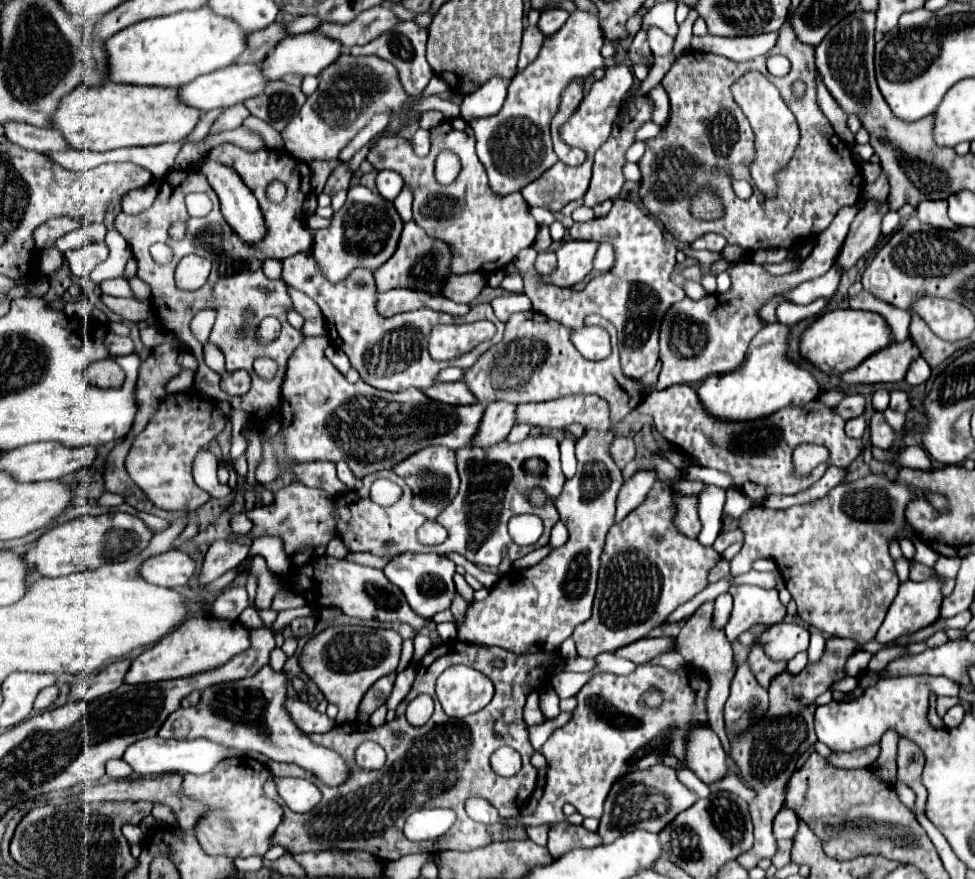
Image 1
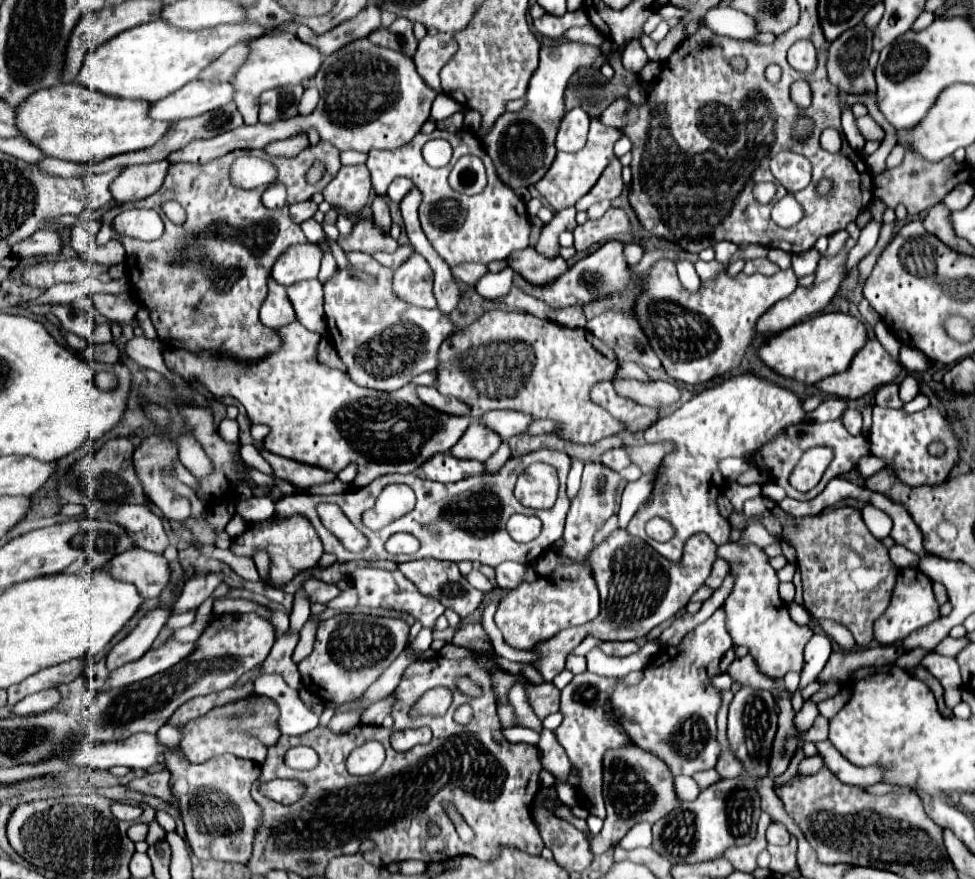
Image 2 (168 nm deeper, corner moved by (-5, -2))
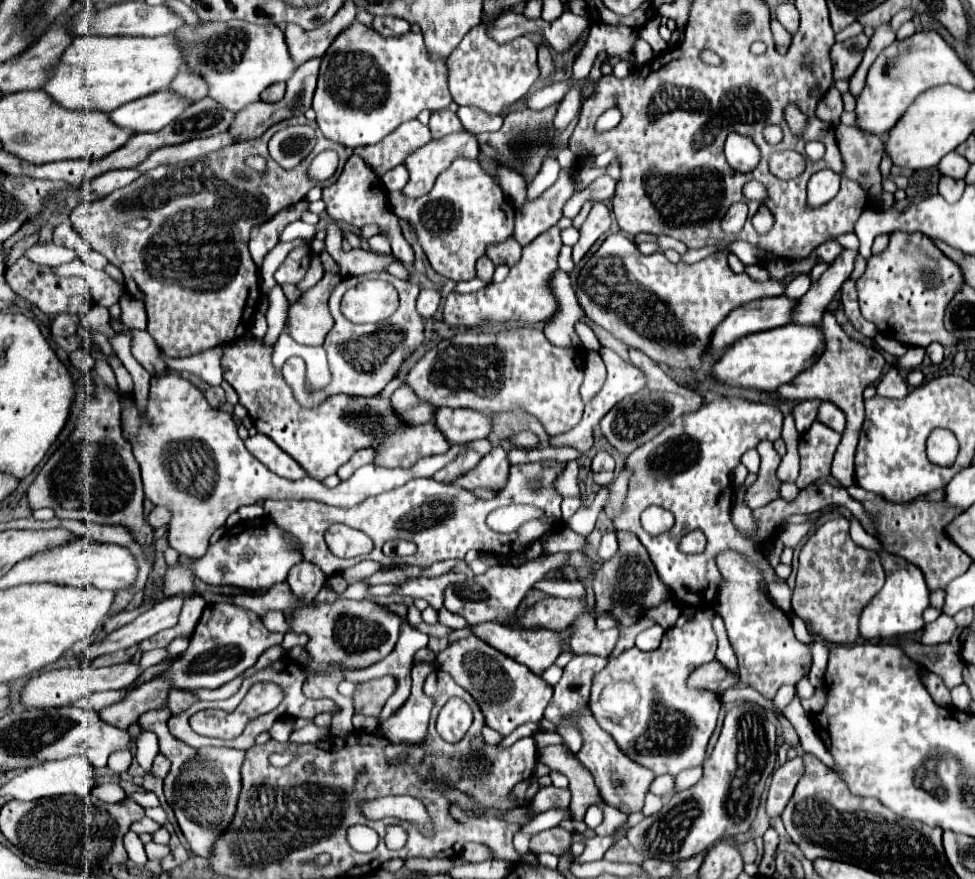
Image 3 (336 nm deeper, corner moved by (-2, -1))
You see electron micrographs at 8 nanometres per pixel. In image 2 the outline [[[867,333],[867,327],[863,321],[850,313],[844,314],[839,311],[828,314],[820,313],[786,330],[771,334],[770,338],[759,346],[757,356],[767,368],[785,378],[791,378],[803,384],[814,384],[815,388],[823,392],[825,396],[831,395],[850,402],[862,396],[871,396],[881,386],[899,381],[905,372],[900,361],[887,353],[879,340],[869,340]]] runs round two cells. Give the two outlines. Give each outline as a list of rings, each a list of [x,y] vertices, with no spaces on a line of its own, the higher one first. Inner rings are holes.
[[[820,313],[786,330],[771,334],[770,338],[759,346],[757,356],[767,368],[785,378],[815,385],[823,380],[823,377],[843,372],[854,360],[856,353],[868,342],[867,333],[863,321],[850,313]]]
[[[868,339],[868,342],[856,353],[854,360],[843,372],[823,377],[823,380],[815,383],[815,388],[823,392],[825,396],[831,395],[850,402],[862,396],[871,396],[876,389],[885,384],[899,381],[903,372],[905,369],[900,365],[900,361],[895,360],[890,353],[886,352],[879,340]]]

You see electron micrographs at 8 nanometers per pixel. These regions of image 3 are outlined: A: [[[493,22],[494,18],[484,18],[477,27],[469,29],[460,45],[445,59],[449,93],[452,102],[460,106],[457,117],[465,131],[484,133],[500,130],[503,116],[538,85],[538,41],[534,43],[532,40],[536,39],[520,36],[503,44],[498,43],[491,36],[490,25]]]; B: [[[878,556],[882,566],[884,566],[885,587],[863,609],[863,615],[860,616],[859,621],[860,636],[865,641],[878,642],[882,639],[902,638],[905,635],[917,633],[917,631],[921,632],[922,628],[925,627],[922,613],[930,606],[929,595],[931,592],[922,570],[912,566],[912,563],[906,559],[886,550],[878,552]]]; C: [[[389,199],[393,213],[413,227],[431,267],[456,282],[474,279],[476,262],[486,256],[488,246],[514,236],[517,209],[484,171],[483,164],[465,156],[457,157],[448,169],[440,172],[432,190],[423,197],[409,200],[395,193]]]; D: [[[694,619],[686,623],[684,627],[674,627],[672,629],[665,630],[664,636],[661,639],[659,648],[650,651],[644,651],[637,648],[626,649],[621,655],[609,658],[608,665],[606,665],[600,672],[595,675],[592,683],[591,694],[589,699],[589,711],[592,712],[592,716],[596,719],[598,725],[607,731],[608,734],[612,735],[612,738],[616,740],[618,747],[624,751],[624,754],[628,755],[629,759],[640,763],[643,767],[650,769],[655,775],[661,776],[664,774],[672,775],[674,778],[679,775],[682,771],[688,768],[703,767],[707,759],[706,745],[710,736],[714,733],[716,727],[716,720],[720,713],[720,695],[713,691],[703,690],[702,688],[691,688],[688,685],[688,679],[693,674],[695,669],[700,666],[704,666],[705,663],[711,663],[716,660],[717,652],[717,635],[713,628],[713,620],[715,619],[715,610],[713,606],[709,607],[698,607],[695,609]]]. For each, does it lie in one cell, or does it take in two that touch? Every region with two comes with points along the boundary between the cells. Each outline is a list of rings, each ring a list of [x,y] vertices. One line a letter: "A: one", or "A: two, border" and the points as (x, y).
A: two, border (460, 107), (463, 105), (473, 106), (483, 113), (494, 113), (502, 116)
B: one
C: one
D: one

